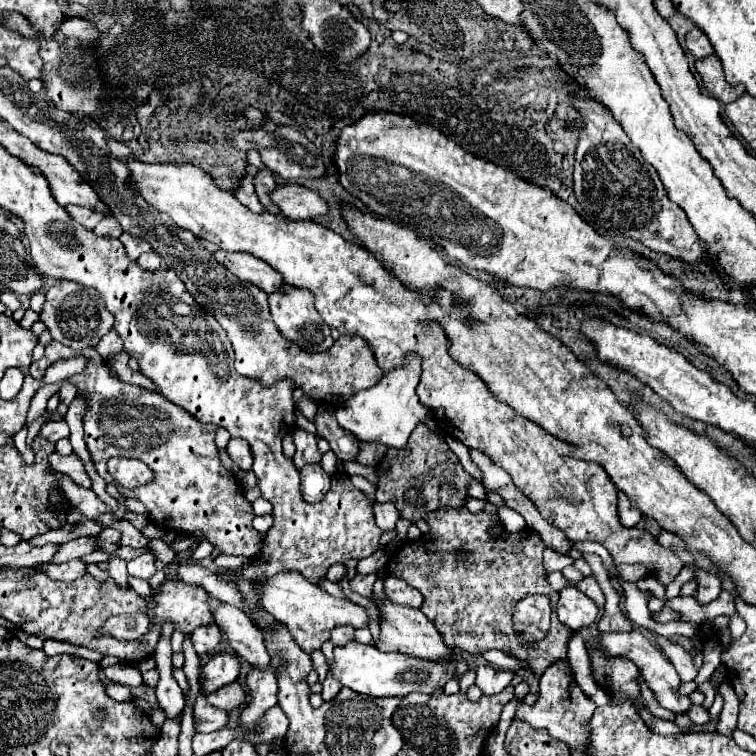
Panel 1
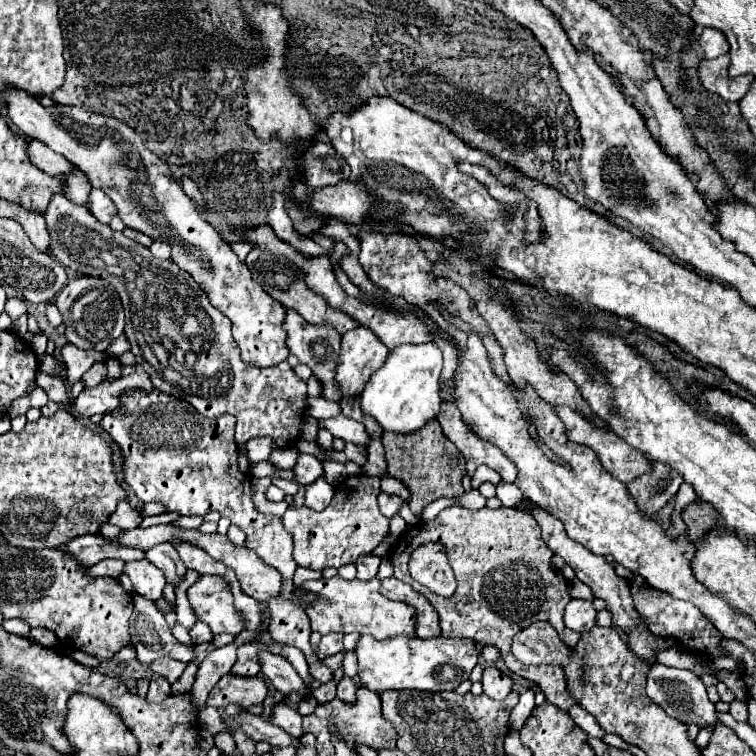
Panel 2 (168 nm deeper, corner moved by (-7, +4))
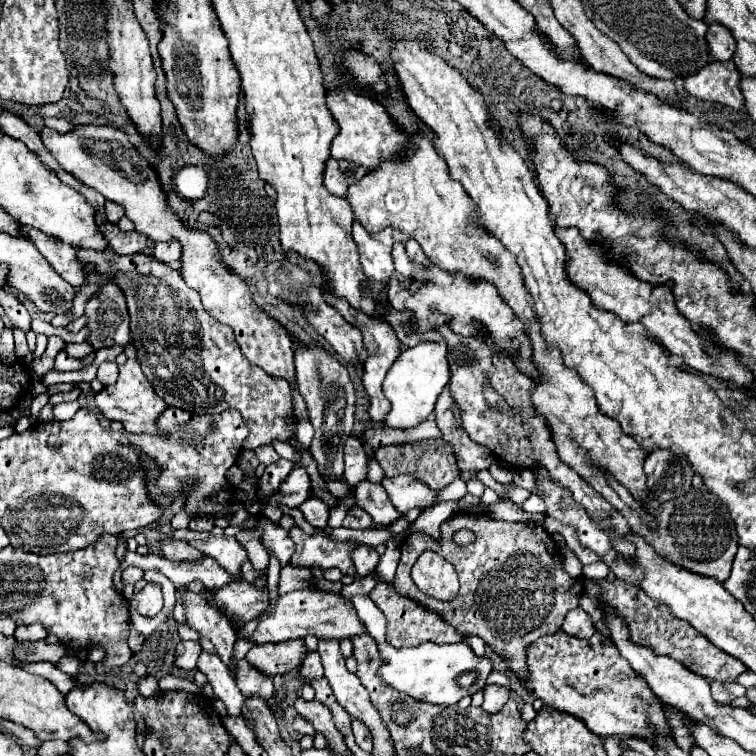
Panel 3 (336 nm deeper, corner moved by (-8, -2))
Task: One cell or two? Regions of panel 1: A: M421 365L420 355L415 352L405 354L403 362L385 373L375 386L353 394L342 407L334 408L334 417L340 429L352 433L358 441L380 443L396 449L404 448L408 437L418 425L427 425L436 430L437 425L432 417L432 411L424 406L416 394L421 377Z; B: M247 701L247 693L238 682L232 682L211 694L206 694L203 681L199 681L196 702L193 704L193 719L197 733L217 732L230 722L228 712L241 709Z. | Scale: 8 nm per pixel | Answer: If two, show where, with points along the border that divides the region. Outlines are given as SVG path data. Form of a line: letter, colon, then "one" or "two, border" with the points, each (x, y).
A: one
B: two, border (207, 694), (206, 698), (212, 705), (228, 711)

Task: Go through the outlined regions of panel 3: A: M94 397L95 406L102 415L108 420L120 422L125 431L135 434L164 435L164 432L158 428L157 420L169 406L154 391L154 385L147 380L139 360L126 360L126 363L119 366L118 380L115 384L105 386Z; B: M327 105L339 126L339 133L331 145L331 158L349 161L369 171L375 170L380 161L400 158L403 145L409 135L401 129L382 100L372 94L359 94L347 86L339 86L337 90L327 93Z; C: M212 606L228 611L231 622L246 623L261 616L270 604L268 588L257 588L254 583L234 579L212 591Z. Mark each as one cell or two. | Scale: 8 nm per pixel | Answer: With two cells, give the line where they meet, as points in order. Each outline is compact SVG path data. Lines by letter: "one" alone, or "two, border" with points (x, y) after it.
A: one
B: one
C: one

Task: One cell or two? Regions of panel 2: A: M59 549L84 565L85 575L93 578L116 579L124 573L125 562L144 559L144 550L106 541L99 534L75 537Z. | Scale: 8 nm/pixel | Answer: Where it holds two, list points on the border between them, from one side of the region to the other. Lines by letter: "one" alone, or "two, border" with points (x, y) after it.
A: two, border (124, 562), (120, 558), (105, 557), (84, 567)

